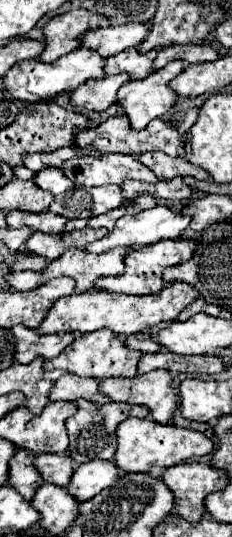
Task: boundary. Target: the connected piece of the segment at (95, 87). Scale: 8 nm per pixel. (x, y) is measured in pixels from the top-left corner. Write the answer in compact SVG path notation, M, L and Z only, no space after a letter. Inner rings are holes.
M127 73L103 77L101 81L87 81L85 85L81 85L81 89L75 89L71 93L71 103L79 109L103 111L117 101L117 91L127 81L129 81Z

